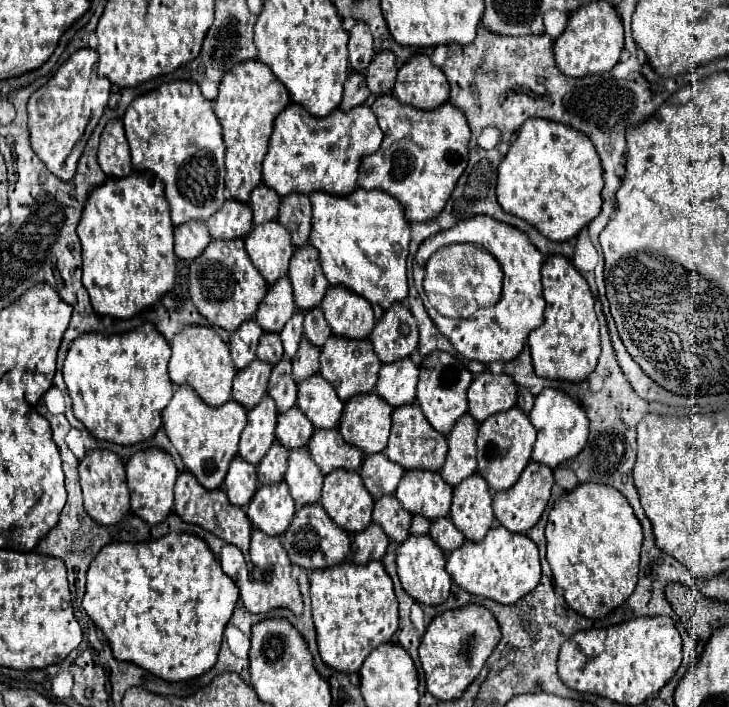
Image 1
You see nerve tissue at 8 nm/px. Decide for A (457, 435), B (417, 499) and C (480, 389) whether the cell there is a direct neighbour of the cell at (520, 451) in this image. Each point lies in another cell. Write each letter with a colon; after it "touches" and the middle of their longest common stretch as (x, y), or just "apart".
A: touches (476, 447)
B: apart
C: touches (497, 412)

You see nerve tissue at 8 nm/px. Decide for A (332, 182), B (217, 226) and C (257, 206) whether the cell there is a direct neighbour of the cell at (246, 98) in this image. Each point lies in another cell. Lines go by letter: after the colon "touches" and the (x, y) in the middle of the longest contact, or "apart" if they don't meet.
A: touches (268, 141)
B: touches (239, 200)
C: touches (252, 190)

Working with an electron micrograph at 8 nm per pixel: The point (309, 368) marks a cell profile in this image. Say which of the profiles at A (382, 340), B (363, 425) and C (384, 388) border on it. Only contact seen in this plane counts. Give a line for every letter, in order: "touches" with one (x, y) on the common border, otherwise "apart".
A: apart
B: apart
C: apart

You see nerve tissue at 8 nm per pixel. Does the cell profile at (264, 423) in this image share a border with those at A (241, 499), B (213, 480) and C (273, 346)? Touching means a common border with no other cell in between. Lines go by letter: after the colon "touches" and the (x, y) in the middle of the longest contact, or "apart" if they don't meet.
A: touches (246, 460)
B: touches (241, 433)
C: apart

